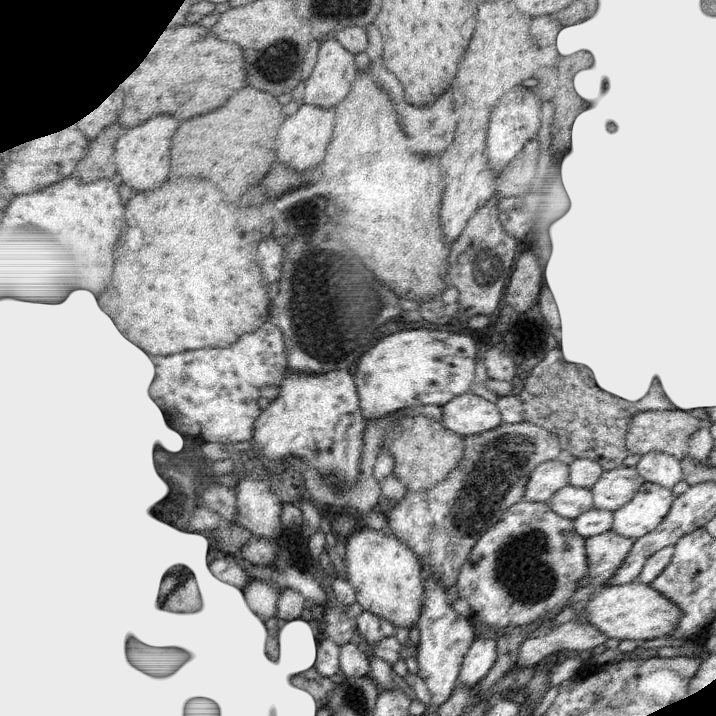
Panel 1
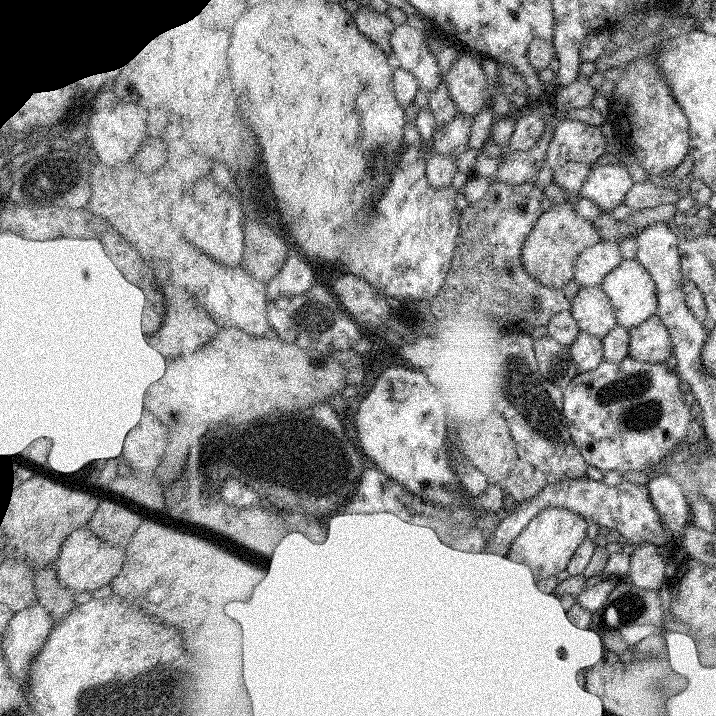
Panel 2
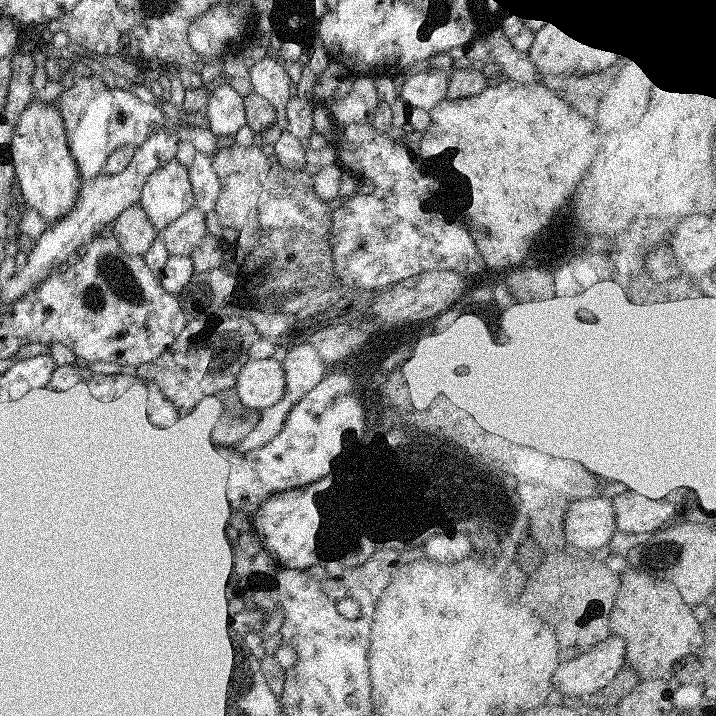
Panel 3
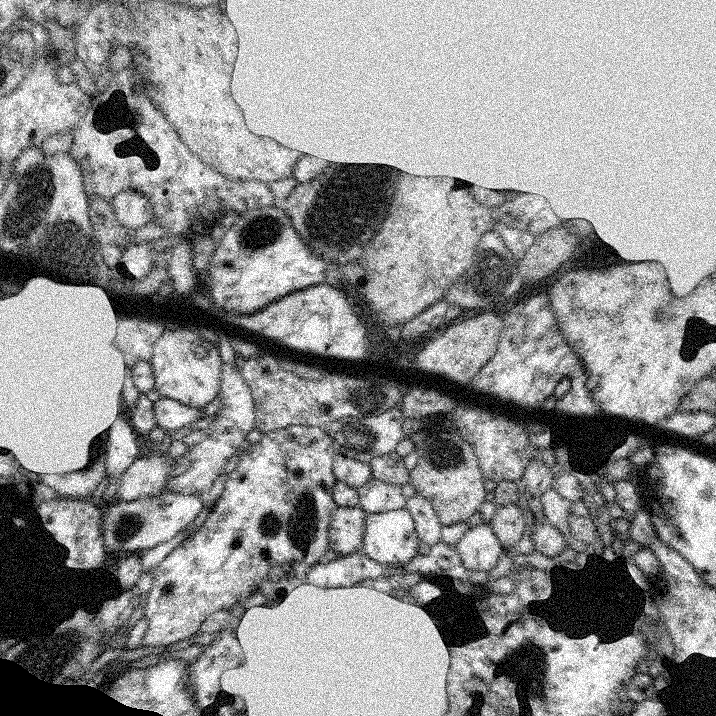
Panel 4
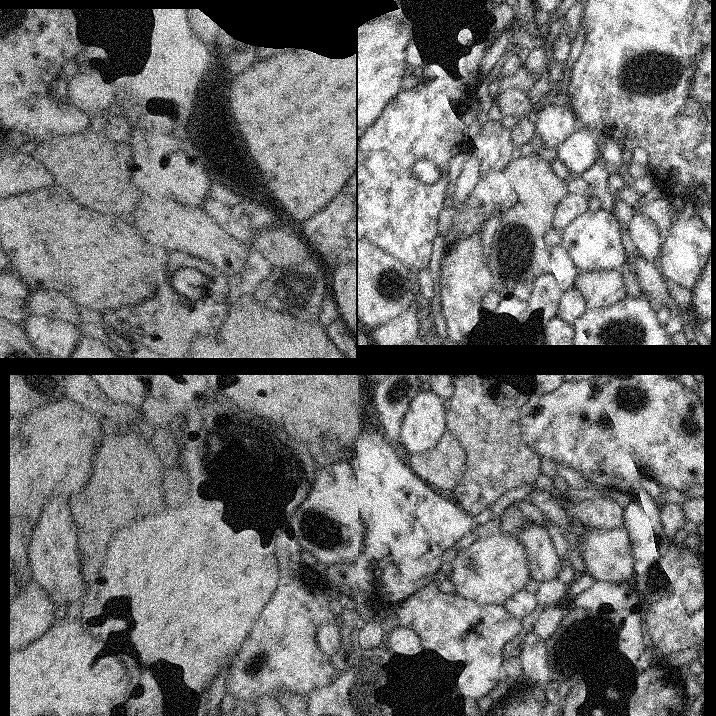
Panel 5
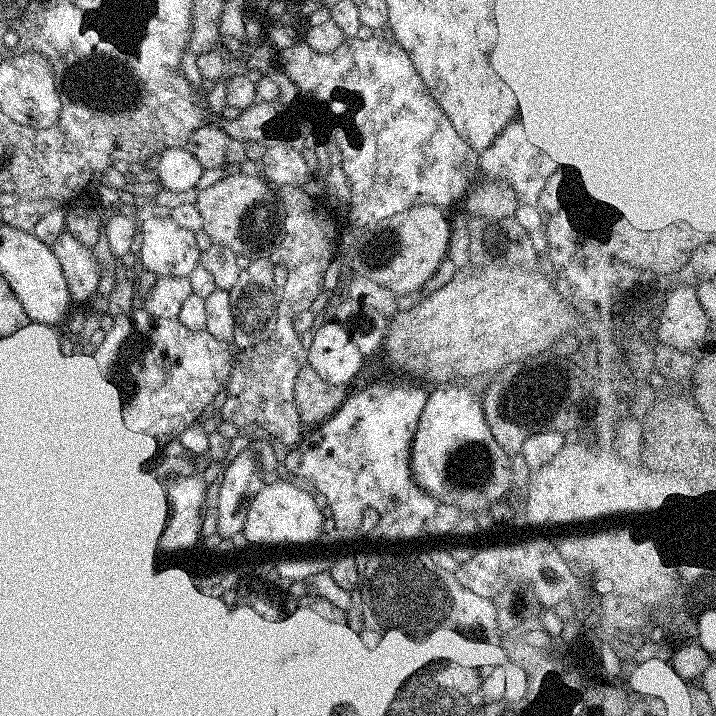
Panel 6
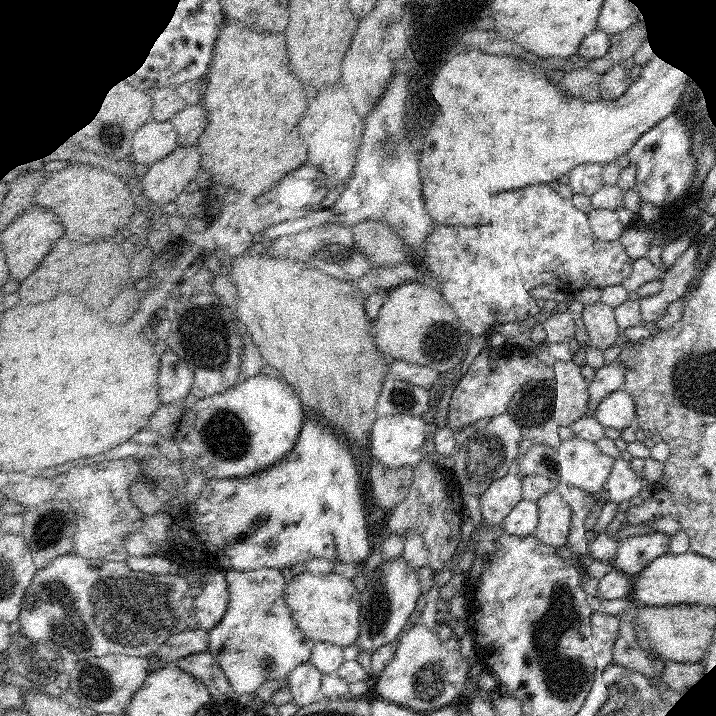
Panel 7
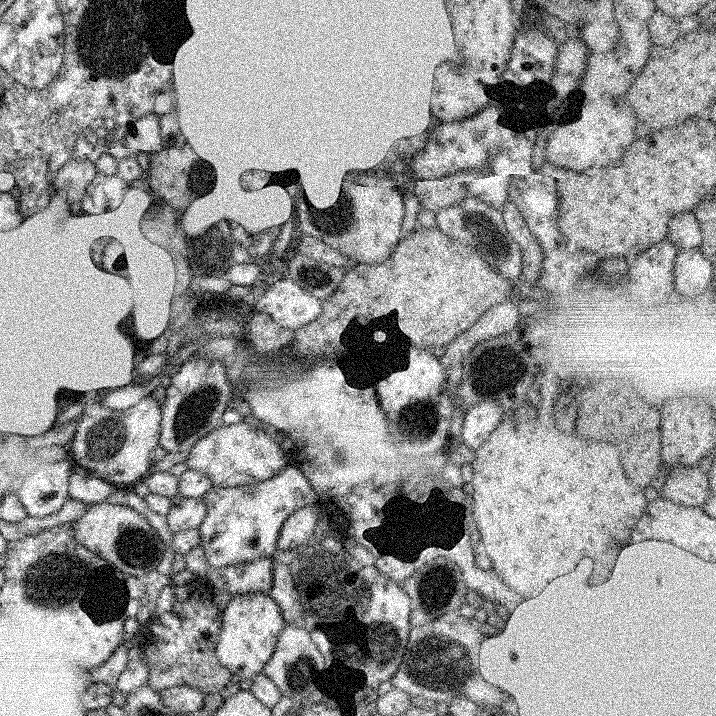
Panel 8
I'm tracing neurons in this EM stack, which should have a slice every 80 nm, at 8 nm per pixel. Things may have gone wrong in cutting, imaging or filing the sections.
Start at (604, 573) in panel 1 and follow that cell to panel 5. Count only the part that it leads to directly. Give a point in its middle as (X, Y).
(604, 290)

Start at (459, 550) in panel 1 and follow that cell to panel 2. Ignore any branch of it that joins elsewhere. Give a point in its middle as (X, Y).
(547, 453)

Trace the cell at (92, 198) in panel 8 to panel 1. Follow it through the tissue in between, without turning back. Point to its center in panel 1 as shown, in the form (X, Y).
(644, 515)

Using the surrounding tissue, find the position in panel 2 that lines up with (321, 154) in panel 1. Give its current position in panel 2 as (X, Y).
(168, 432)

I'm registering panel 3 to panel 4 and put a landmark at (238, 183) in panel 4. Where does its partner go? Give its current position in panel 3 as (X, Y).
(376, 602)

